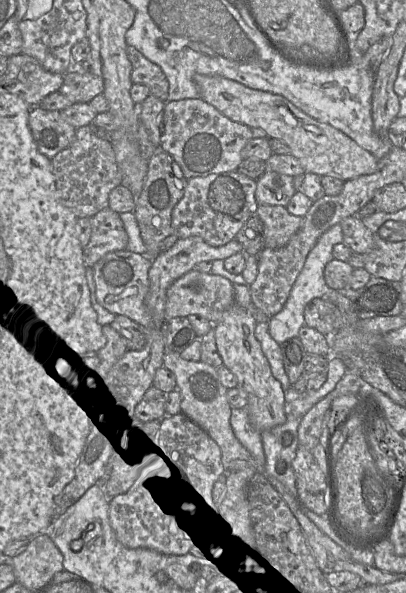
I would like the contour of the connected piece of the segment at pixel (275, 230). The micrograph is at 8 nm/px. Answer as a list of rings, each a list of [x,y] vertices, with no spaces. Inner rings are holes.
[[[258,205],[256,215],[264,226],[265,247],[270,249],[285,246],[302,224],[302,217],[290,214],[283,206]]]

